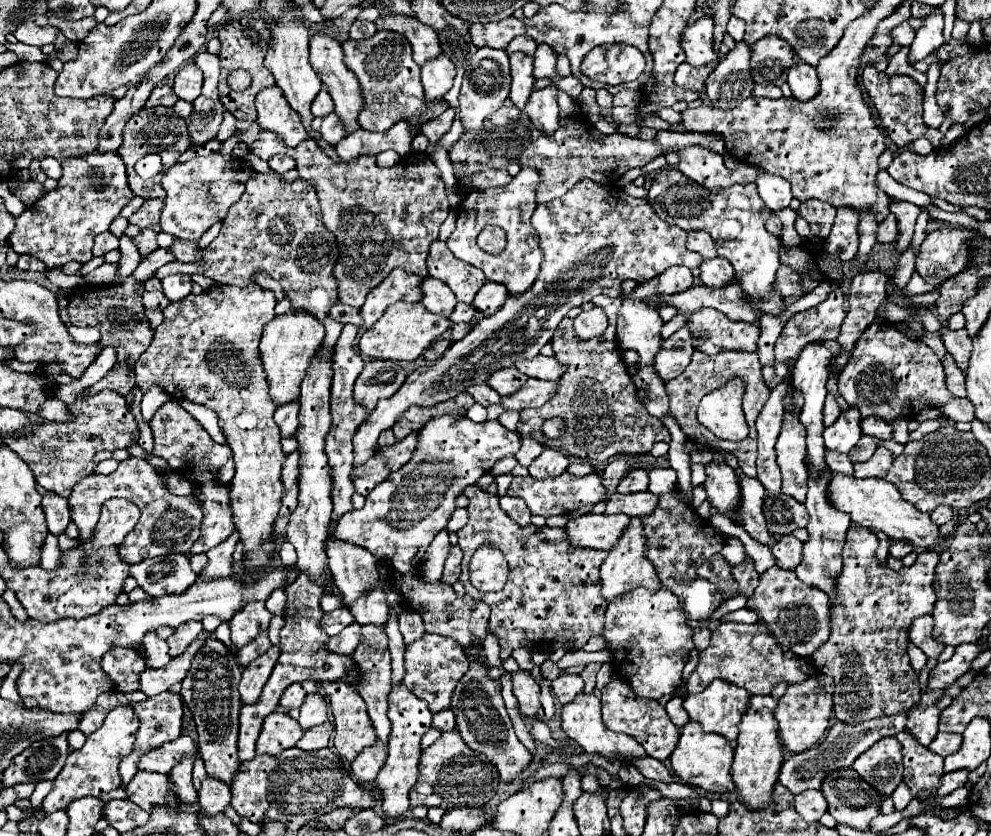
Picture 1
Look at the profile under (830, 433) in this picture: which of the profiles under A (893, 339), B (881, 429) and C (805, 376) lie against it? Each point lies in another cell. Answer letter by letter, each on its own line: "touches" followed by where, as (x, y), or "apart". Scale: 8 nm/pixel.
A: touches (858, 410)
B: touches (860, 426)
C: touches (823, 438)

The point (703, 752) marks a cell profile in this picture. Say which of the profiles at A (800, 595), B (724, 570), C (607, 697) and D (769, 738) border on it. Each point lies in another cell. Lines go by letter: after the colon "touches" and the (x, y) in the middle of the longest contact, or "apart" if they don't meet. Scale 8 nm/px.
A: apart
B: apart
C: touches (677, 744)
D: touches (731, 768)

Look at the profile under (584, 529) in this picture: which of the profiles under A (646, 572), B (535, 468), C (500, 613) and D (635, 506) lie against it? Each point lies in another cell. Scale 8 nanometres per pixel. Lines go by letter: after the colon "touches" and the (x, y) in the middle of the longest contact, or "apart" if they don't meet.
A: touches (620, 535)
B: apart
C: touches (581, 547)
D: touches (618, 513)

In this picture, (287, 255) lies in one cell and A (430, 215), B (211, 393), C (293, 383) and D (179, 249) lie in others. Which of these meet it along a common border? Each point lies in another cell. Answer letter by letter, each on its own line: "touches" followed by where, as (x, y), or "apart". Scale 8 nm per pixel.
A: touches (328, 230)
B: touches (235, 285)
C: touches (308, 312)
D: touches (190, 262)

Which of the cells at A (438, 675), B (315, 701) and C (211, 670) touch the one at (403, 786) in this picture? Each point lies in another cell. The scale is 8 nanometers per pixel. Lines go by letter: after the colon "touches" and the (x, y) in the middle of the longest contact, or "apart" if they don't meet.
A: touches (417, 697)
B: apart
C: apart

